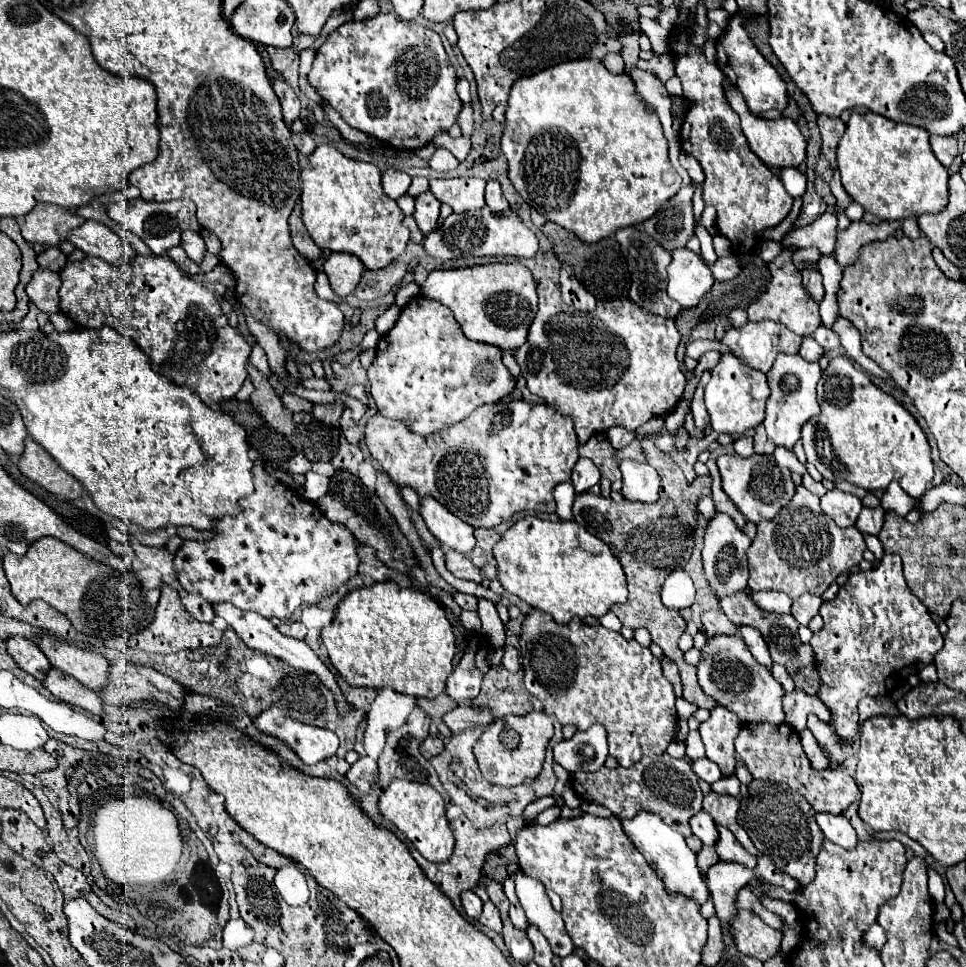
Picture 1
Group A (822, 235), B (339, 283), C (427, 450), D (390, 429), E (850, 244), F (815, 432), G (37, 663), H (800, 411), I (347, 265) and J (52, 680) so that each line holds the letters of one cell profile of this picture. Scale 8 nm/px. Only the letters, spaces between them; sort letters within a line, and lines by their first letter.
A
B I
C D
E
F
G
H
J

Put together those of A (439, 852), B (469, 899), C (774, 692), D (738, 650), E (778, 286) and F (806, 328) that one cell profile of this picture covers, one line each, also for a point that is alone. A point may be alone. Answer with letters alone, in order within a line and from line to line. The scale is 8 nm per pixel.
A
B
C D
E F

